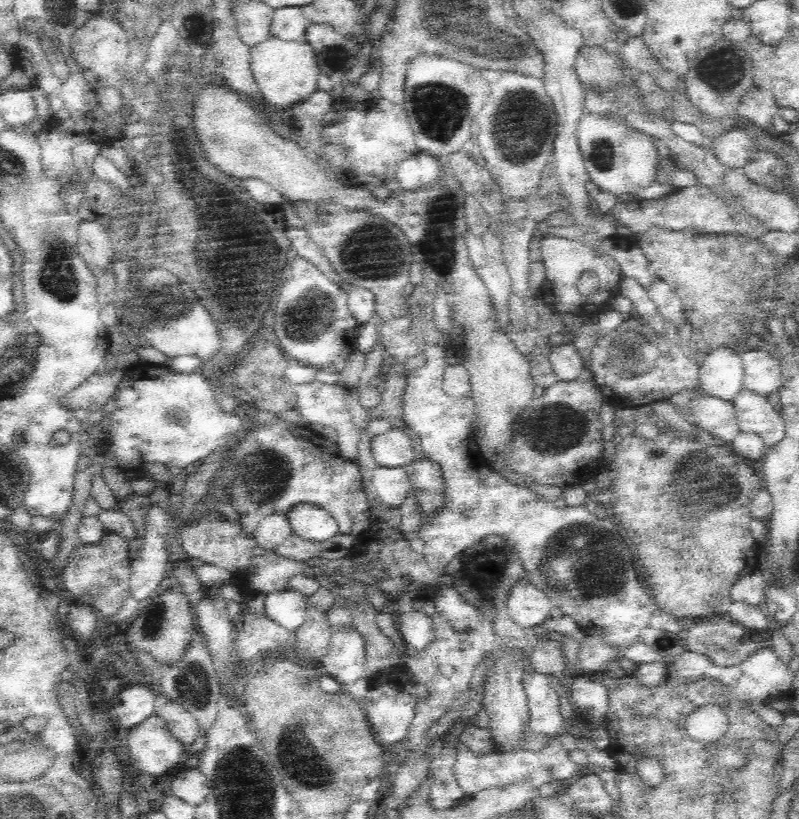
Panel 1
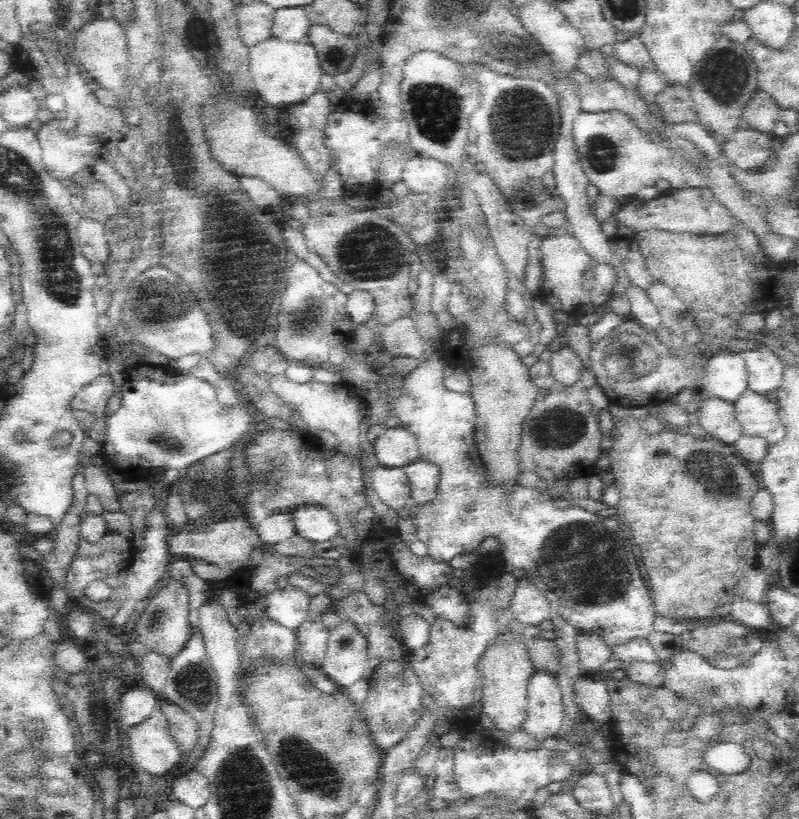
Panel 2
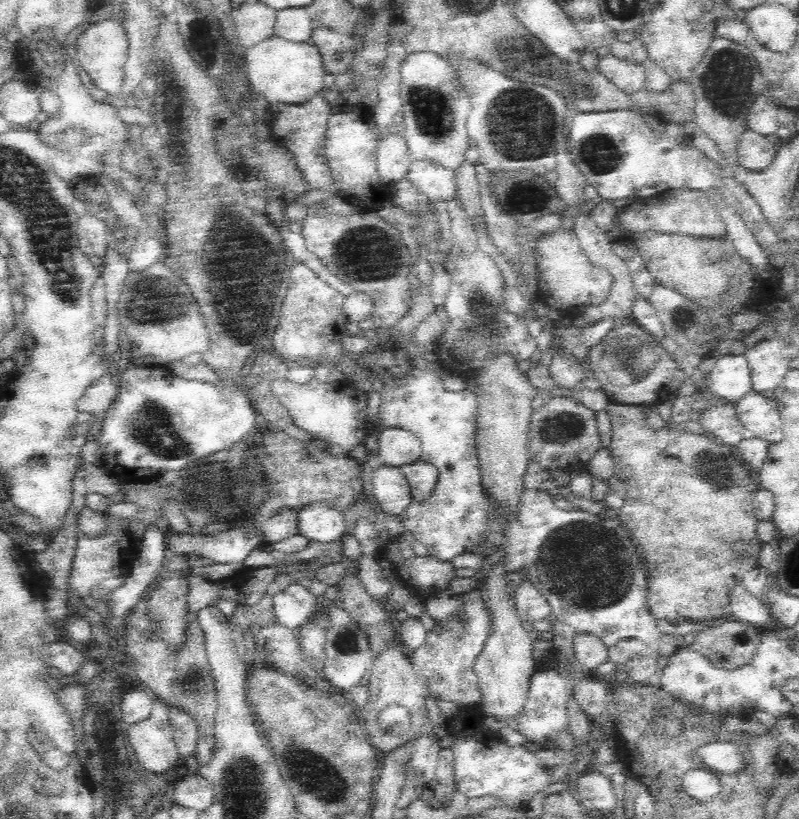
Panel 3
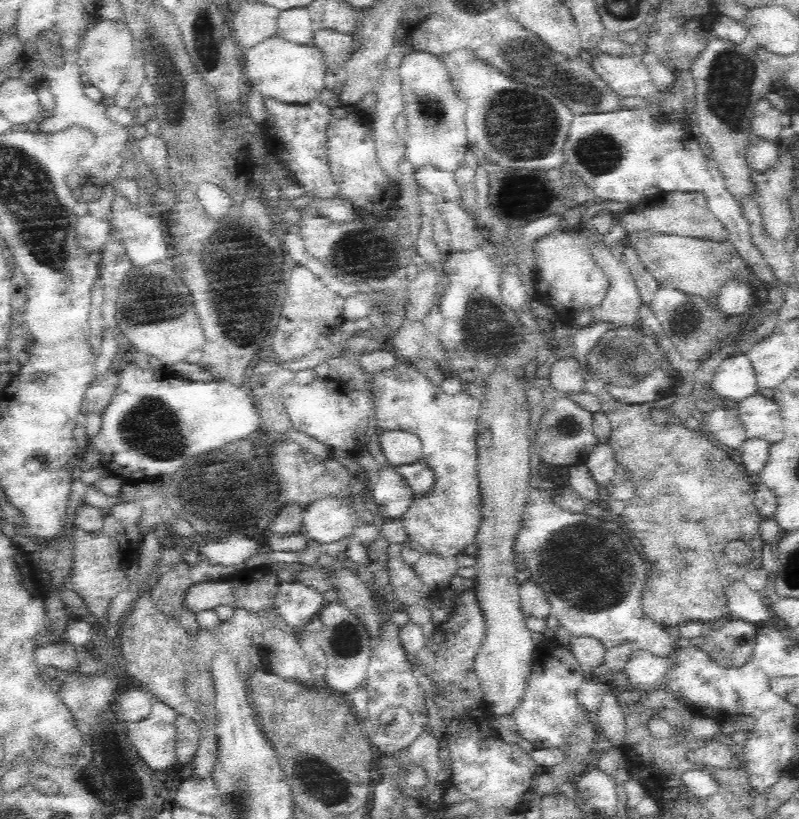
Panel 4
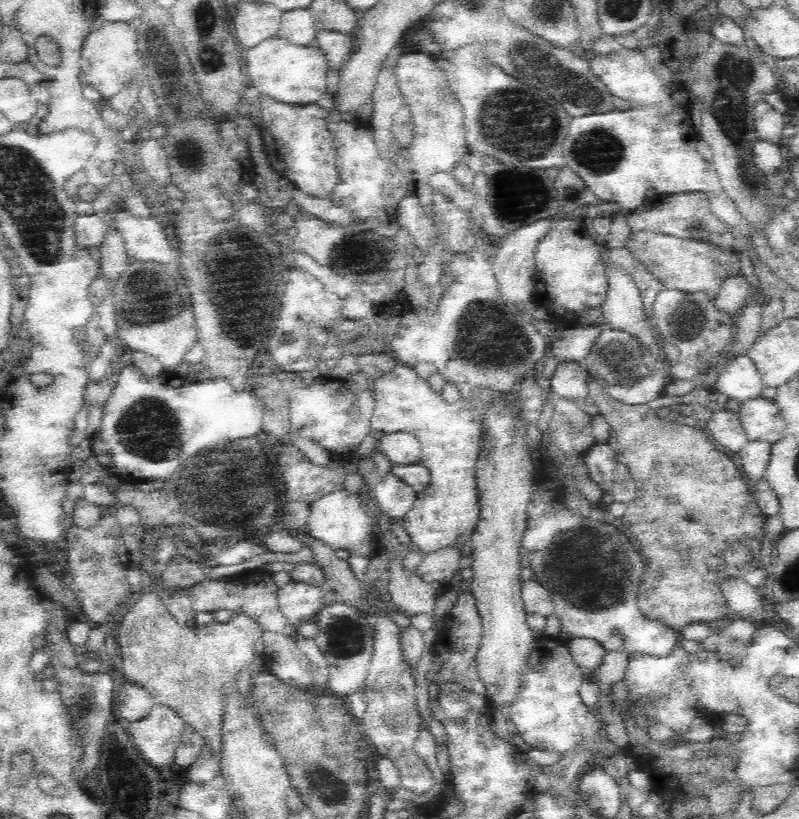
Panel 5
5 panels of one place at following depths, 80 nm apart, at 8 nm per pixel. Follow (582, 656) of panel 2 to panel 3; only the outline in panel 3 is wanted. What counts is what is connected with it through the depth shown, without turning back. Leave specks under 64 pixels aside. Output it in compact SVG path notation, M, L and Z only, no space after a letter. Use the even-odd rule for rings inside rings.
M576 632L573 640L575 659L584 666L586 672L595 670L609 660L608 647L592 633Z

